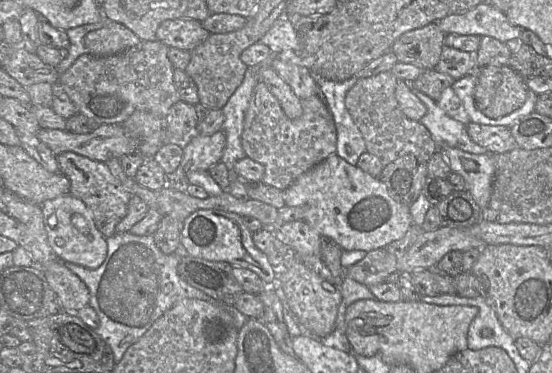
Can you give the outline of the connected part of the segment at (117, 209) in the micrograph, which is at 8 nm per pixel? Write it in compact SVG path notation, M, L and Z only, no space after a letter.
M63 152L57 155L57 162L60 172L70 181L70 194L82 200L91 210L95 225L105 238L113 236L117 224L127 213L131 194L112 175L104 162L91 160L74 152Z

